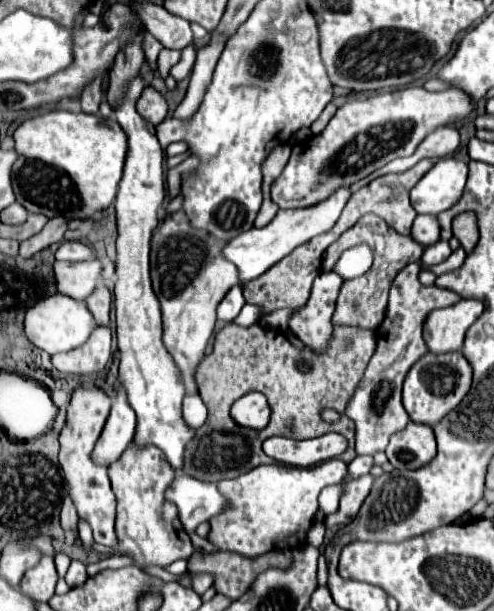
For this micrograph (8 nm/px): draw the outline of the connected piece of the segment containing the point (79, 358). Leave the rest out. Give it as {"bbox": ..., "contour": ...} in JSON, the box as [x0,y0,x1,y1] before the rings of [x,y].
{"bbox":[52,326,112,374],"contour":[[[96,326],[92,330],[90,338],[82,346],[78,346],[70,352],[54,354],[52,364],[58,370],[70,372],[70,374],[100,372],[112,356],[112,346],[110,344],[112,344],[110,328],[108,326]]]}

